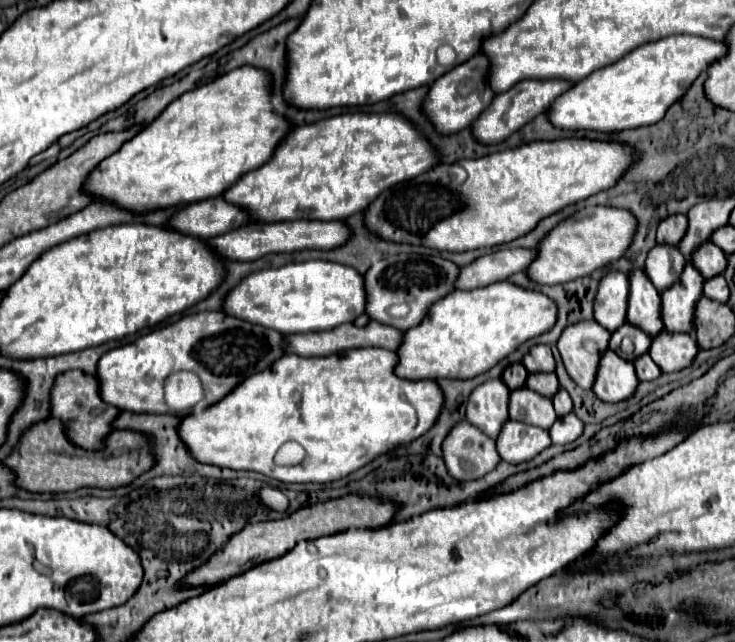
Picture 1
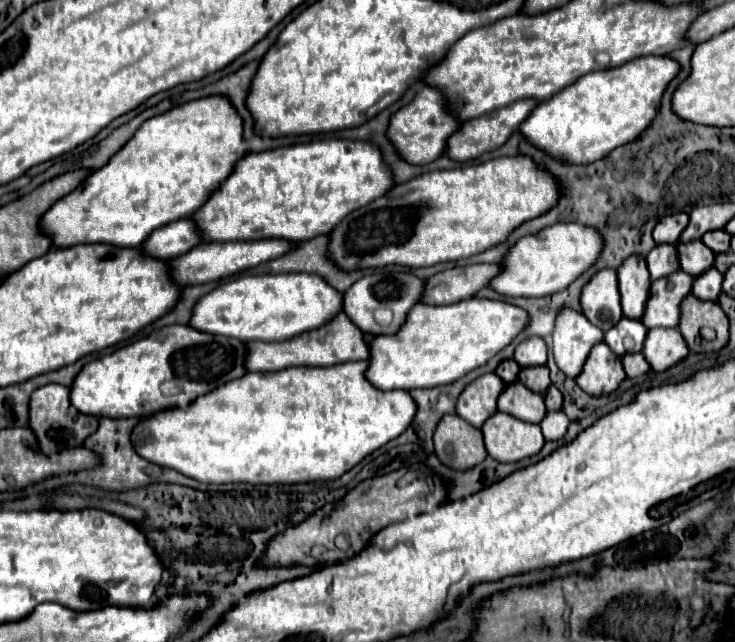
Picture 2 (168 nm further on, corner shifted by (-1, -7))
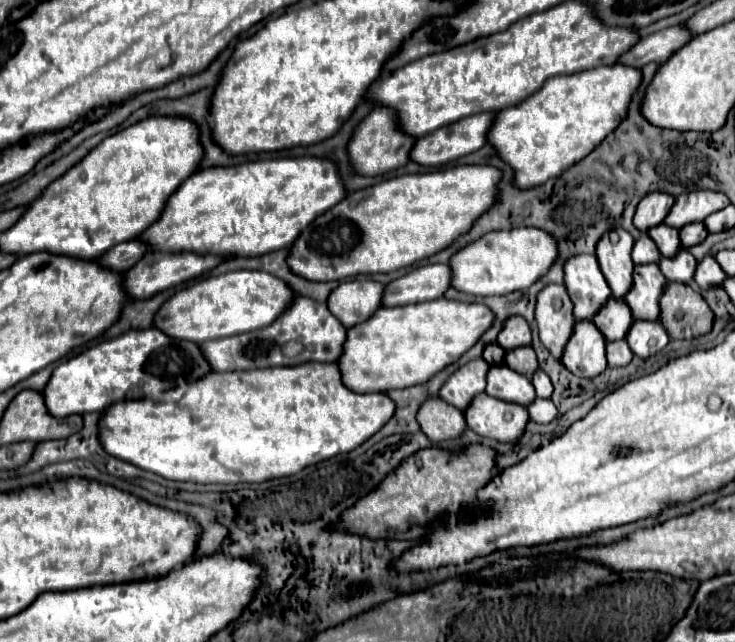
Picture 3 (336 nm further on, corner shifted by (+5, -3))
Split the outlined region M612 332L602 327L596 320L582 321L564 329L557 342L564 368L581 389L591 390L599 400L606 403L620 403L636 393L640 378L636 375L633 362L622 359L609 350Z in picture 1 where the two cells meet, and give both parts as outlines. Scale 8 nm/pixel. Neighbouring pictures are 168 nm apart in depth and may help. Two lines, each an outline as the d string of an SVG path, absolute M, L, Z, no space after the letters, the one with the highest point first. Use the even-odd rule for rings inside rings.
M596 320L582 321L564 329L557 342L564 368L581 389L591 390L612 332Z
M607 351L600 361L597 379L591 391L606 403L620 403L636 393L640 378L633 362L622 359L617 353Z

